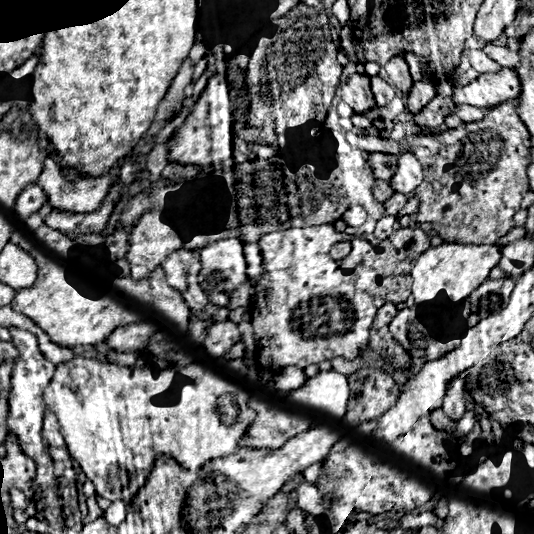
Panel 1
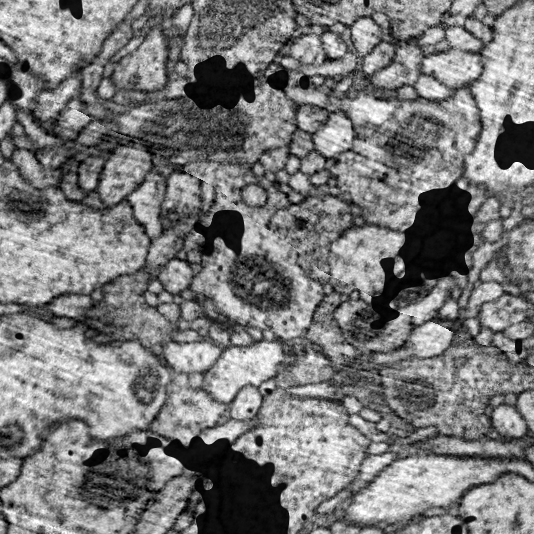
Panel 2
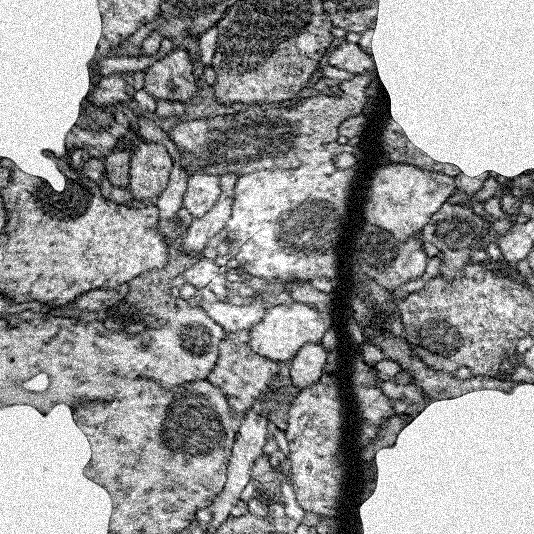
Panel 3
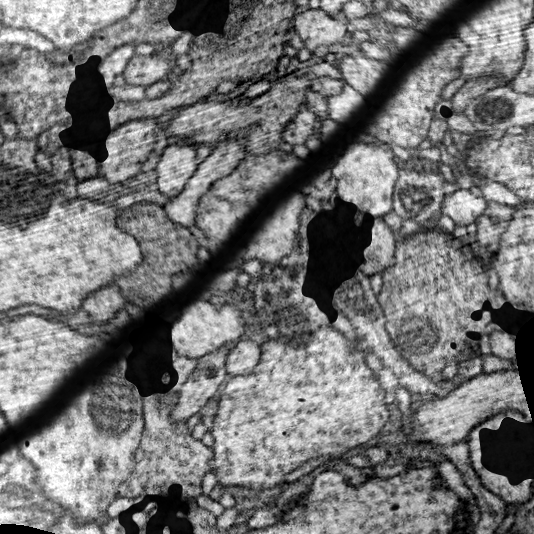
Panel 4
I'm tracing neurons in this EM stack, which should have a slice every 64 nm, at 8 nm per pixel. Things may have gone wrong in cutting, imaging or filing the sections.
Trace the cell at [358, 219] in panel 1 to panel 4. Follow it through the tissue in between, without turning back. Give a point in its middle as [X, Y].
[302, 127]

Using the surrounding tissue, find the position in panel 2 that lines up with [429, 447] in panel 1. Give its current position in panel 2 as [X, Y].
[336, 438]

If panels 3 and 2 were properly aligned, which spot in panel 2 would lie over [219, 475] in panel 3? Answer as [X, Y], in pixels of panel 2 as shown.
[136, 523]

